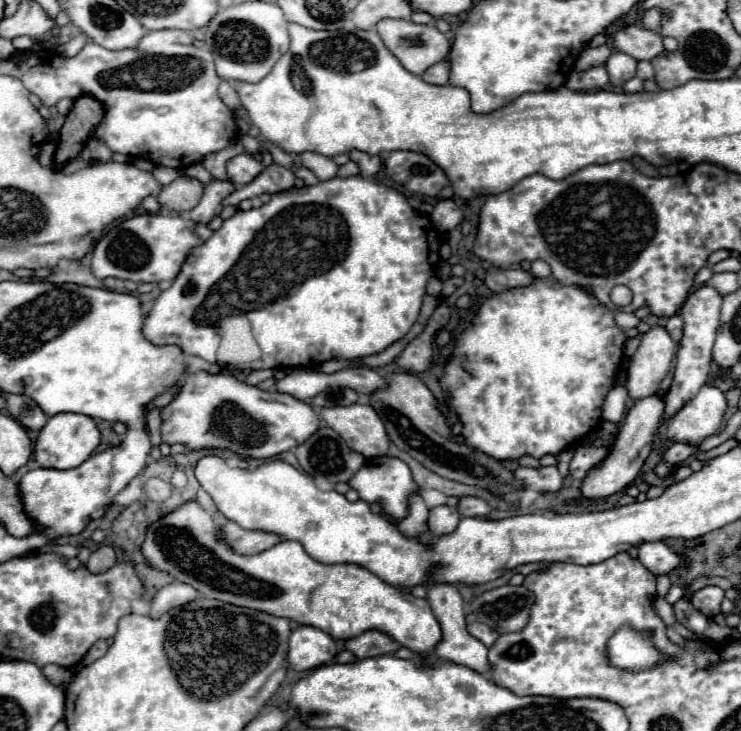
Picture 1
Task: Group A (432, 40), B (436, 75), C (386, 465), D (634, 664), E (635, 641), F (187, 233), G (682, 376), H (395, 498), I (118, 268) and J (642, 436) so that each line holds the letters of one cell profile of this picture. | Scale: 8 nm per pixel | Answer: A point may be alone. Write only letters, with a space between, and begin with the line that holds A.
A
B
C H
D E
F I
G
J

